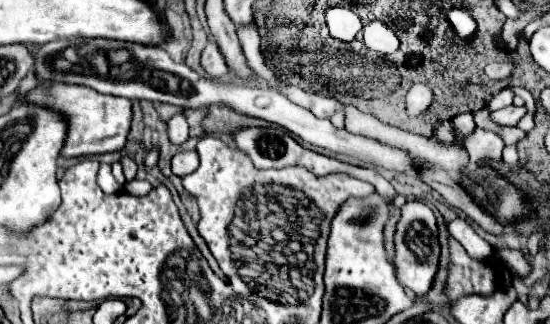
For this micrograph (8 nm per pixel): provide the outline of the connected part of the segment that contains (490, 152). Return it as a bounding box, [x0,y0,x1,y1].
[460,129,504,163]

